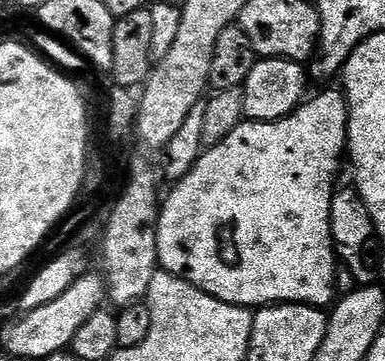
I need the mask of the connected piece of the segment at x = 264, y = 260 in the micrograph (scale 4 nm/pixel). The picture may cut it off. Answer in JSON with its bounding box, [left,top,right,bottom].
[157,89,349,308]

